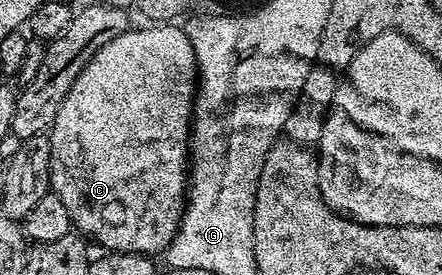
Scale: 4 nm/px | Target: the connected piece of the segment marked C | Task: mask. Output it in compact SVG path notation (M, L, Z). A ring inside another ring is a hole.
M144 25L135 26L120 33L120 37L112 37L108 45L104 45L84 65L80 77L68 89L68 97L60 105L54 122L48 131L50 140L50 185L53 194L64 201L68 209L68 217L78 220L86 231L90 231L91 240L110 253L125 253L127 255L149 255L151 257L165 252L167 245L174 239L182 220L188 194L188 160L190 158L190 137L192 134L192 116L196 98L196 84L199 82L198 62L192 49L192 41L185 30L178 25Z

